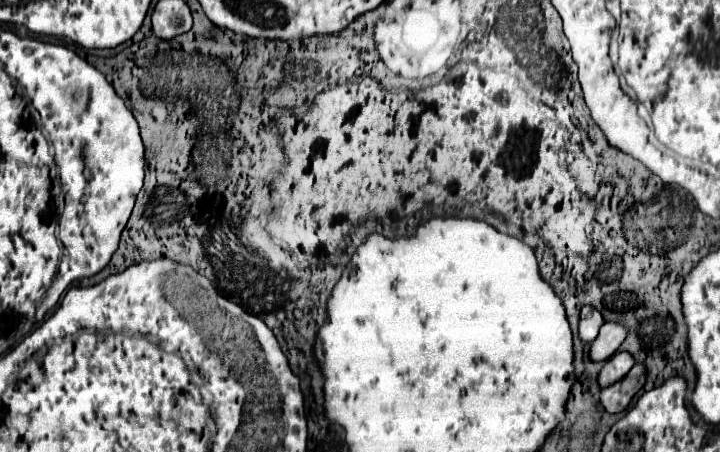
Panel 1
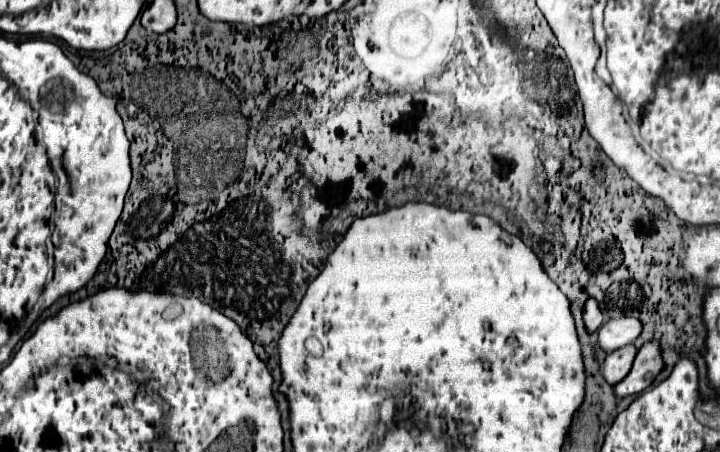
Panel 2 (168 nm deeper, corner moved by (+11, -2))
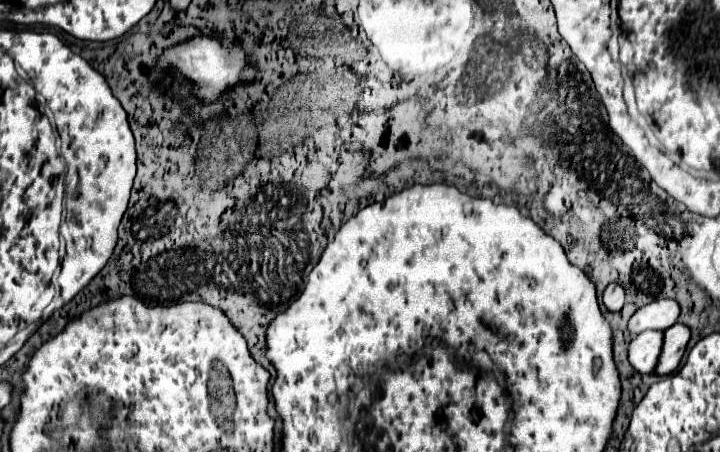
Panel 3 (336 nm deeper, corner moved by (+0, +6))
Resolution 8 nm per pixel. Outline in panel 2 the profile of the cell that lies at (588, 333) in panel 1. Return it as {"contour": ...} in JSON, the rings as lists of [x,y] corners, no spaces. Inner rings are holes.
{"contour":[[[589,299],[583,307],[583,323],[585,323],[585,329],[587,333],[593,333],[601,327],[601,321],[603,321],[603,315],[599,311],[599,305],[595,299]]]}

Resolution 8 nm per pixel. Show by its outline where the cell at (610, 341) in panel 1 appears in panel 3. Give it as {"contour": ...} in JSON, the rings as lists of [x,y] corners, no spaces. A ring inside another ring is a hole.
{"contour":[[[658,299],[640,307],[628,321],[632,335],[638,335],[646,329],[668,329],[680,317],[680,305],[674,299]]]}

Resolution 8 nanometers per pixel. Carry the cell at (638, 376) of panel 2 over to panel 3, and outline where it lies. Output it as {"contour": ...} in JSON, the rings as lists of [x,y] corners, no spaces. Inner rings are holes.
{"contour":[[[676,323],[664,331],[664,349],[662,349],[662,355],[660,355],[660,361],[656,367],[658,375],[668,375],[668,373],[676,371],[690,337],[692,337],[692,333],[690,333],[688,325],[684,327],[682,323]]]}

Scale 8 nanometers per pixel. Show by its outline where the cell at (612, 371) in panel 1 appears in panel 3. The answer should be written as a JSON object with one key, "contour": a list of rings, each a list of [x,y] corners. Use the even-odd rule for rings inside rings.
{"contour":[[[642,331],[628,349],[630,365],[640,373],[654,373],[662,349],[662,331]]]}

